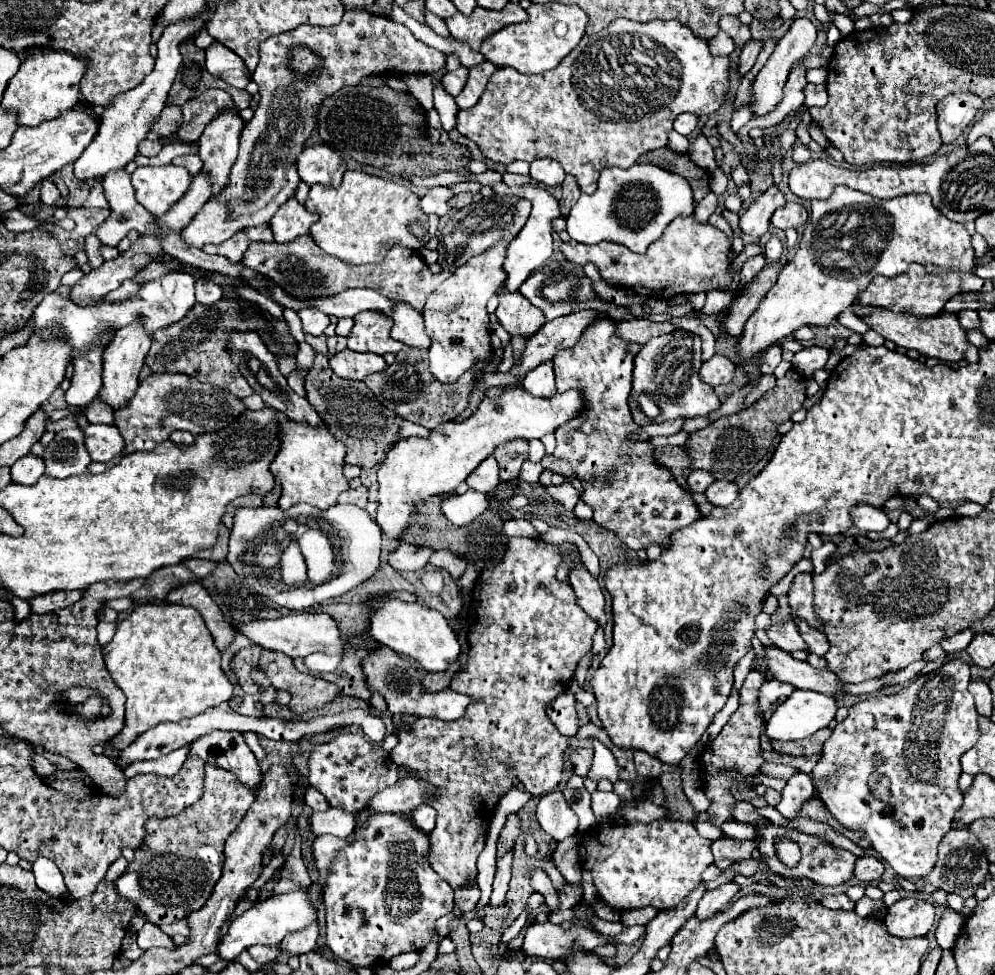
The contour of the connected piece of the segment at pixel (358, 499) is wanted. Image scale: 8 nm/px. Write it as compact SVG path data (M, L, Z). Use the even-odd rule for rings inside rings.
M359 486L357 490L347 490L343 494L339 494L339 504L355 504L359 508L367 506L367 488Z

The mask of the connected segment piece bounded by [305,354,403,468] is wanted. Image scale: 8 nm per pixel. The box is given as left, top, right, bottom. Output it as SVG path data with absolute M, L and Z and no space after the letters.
M315 354L313 368L305 376L305 390L307 390L309 404L327 422L335 438L345 444L347 448L345 464L373 468L383 460L383 456L387 456L389 448L397 442L399 422L403 418L395 416L393 410L385 408L363 382L335 376L331 372L329 358L325 354Z

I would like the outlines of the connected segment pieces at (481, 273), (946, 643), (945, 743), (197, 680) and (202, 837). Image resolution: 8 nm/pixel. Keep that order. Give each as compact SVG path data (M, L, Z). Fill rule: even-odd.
M501 242L495 248L487 250L483 256L473 256L471 260L467 260L467 264L463 264L463 268L457 268L453 276L449 276L443 284L439 284L439 288L435 288L435 292L431 292L427 298L427 304L423 308L423 318L425 318L425 330L433 340L429 348L429 368L431 374L443 384L453 384L455 380L459 380L459 376L463 376L469 370L473 370L475 374L483 374L493 366L495 356L491 348L491 324L485 308L487 300L493 294L497 294L497 290L505 282L505 272L501 268L505 254L507 254L507 242Z
M967 628L967 630L963 630L963 632L947 638L947 640L941 640L939 646L941 646L947 654L955 654L955 652L959 652L959 650L965 650L965 648L969 646L969 642L973 640L973 636L975 636L975 632Z
M951 660L951 662L947 662L945 666L941 666L941 668L937 668L937 670L933 670L933 672L929 672L927 676L917 676L907 688L899 690L897 694L883 696L883 698L881 698L881 696L869 696L869 698L865 698L863 702L853 704L853 706L849 708L849 716L847 716L841 724L837 724L837 726L833 728L829 740L825 740L823 750L821 750L821 756L819 756L819 762L817 762L817 766L813 768L813 772L811 772L815 792L817 792L817 796L825 802L825 806L829 808L829 812L831 812L843 826L853 828L853 830L859 828L865 836L869 836L869 838L871 838L871 846L893 866L895 874L899 874L901 878L925 878L925 876L931 872L931 868L935 866L935 860L937 860L937 846L939 846L941 838L951 830L951 826L953 826L953 816L955 816L955 812L957 812L957 810L961 808L961 804L963 804L963 792L959 790L959 776L961 776L959 758L961 758L961 754L965 754L965 752L975 744L975 740L979 740L979 726L977 726L979 714L977 714L977 710L975 710L973 696L969 694L967 686L969 686L969 666L963 664L961 660ZM873 754L881 754L881 758L883 758L883 764L881 764L881 766L873 766ZM873 770L877 770L879 774L887 776L889 782L891 782L891 786L889 786L889 798L887 798L887 800L877 800L877 798L873 796L873 792L869 790L869 776L871 776Z
M139 604L119 622L117 634L101 652L105 668L127 698L125 726L111 738L111 746L117 750L127 748L151 726L191 718L227 702L235 688L221 670L221 654L213 644L213 636L201 614L191 606Z
M205 764L203 796L193 806L185 808L177 816L163 820L151 818L146 822L145 828L149 834L144 845L137 850L141 852L135 852L126 872L114 882L118 894L135 902L139 912L147 914L149 922L159 926L173 924L199 910L221 878L225 838L239 826L253 800L255 792L243 788L235 774L215 764ZM187 868L197 870L197 874L189 876Z

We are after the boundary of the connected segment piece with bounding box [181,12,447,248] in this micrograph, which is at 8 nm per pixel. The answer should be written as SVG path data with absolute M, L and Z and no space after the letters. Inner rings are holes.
M345 12L339 26L299 26L291 32L271 36L259 46L261 58L253 72L253 82L259 86L259 106L251 122L243 128L239 140L239 156L231 168L229 184L221 196L211 198L195 220L181 232L191 246L221 244L235 232L267 224L281 204L285 204L299 186L295 160L305 148L317 124L321 102L349 84L359 84L365 76L379 74L429 74L445 66L445 54L419 42L409 28L369 12ZM303 46L315 52L321 60L317 76L299 76L291 68L291 50Z

